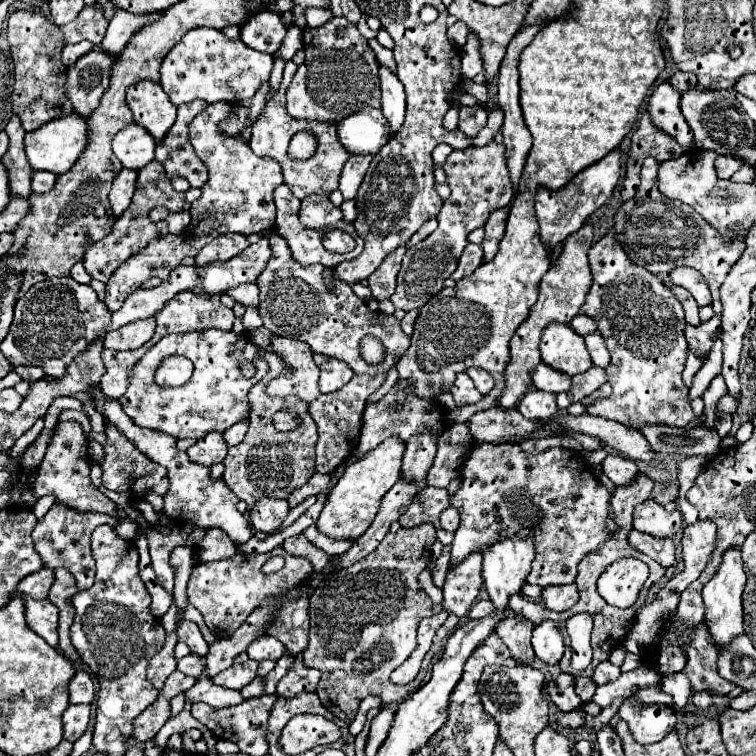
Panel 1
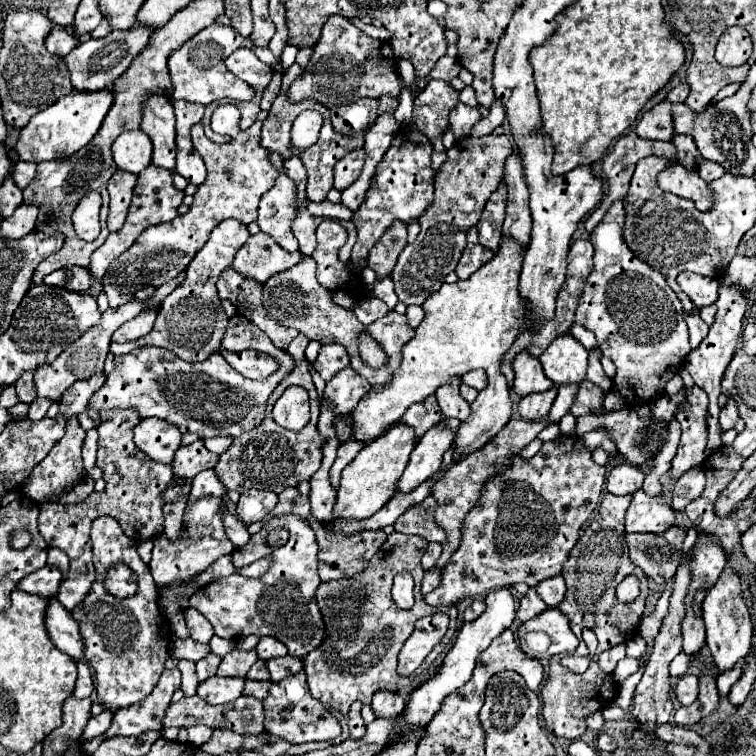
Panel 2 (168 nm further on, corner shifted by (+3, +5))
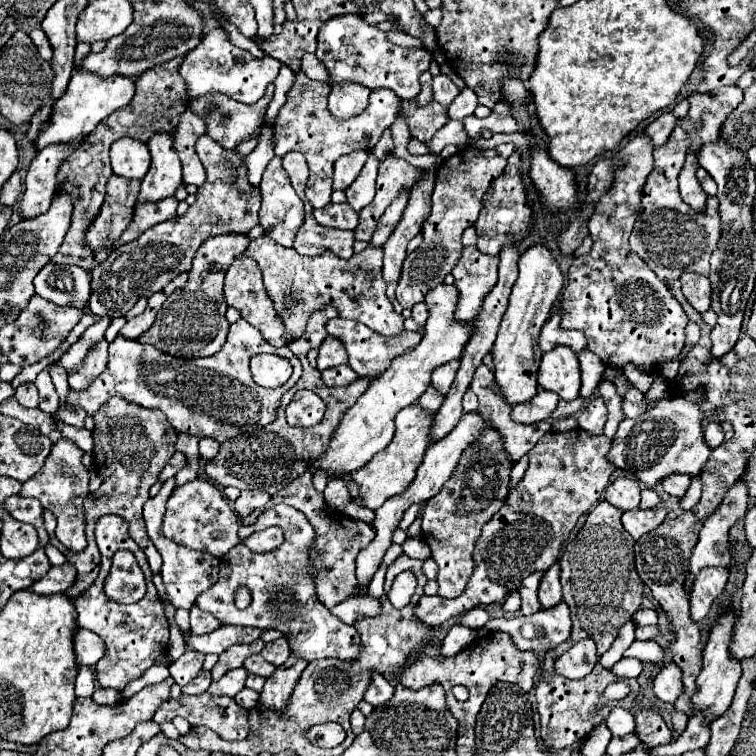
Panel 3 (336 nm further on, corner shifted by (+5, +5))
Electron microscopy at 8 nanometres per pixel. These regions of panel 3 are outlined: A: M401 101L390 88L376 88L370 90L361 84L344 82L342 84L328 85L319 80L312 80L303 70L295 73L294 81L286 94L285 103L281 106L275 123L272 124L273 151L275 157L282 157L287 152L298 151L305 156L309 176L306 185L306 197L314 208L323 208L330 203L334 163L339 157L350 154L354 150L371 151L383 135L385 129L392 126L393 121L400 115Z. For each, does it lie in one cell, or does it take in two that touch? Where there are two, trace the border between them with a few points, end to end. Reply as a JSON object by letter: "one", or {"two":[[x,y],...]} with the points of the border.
{"A":{"two":[[330,85],[327,108],[337,119],[346,119],[363,111],[372,91]]}}

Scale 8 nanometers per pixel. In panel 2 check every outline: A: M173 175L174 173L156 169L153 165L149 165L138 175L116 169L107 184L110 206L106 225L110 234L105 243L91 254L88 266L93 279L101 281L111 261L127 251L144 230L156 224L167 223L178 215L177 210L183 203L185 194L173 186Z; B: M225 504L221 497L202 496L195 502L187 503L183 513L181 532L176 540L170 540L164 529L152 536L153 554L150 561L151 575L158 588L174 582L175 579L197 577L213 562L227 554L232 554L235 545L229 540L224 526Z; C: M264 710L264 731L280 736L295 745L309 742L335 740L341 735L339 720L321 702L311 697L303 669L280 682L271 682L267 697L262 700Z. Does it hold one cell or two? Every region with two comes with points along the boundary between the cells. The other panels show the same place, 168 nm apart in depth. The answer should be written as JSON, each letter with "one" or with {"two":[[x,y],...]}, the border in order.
{"A":{"two":[[138,175],[122,226],[110,233]]},"B":"one","C":"one"}

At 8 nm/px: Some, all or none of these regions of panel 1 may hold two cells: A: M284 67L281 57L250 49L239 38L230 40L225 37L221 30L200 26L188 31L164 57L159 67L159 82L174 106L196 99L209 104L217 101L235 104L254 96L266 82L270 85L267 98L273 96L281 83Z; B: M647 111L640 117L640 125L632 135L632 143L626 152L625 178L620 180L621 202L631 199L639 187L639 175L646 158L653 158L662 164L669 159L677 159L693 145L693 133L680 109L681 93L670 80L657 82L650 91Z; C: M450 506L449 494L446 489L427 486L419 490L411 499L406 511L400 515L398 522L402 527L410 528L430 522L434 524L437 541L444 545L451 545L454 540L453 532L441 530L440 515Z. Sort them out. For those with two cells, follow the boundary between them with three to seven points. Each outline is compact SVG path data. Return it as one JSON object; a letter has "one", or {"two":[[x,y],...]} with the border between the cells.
{"A":{"two":[[274,55],[271,68],[268,81]]},"B":{"two":[[647,110],[652,122],[672,135],[685,149]]},"C":"one"}

